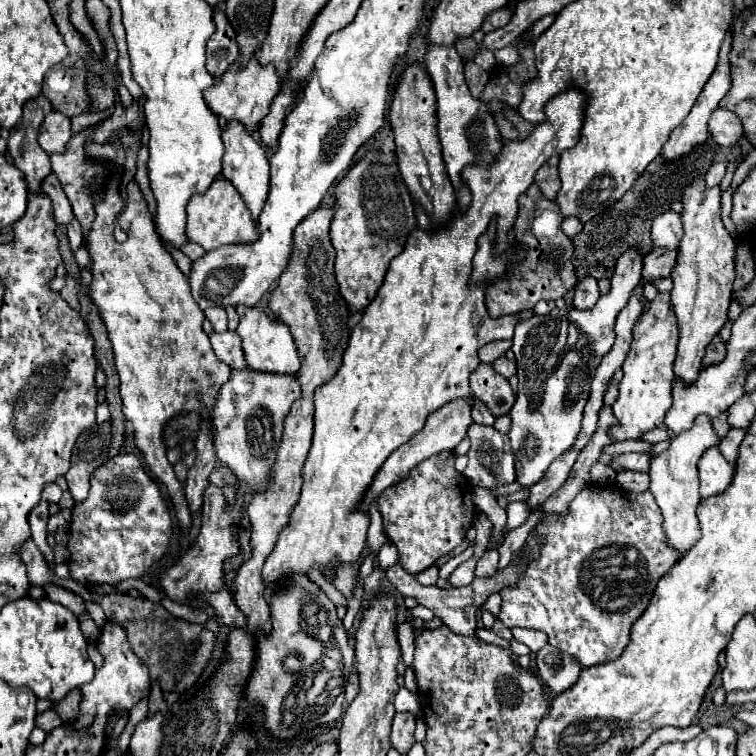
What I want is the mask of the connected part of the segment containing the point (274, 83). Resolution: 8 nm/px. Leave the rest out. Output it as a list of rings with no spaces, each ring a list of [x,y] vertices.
[[[253,56],[249,62],[239,62],[235,60],[225,74],[203,92],[205,102],[209,104],[209,108],[217,114],[223,116],[225,120],[237,120],[241,124],[245,124],[245,128],[249,132],[255,132],[259,128],[259,122],[267,116],[271,100],[277,96],[279,92],[279,76],[275,72],[275,66],[269,64],[261,64],[257,60],[257,56]]]

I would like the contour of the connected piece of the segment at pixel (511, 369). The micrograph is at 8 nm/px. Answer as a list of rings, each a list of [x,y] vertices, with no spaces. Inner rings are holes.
[[[505,356],[497,358],[497,360],[493,362],[493,368],[495,368],[495,372],[503,374],[505,378],[511,378],[511,376],[515,374],[515,362],[513,362],[513,360],[507,360]]]

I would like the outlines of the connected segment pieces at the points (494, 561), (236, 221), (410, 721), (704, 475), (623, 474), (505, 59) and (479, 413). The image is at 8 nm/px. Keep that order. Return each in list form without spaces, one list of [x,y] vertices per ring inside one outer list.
[[[487,550],[483,554],[483,558],[477,562],[477,568],[475,568],[475,576],[477,578],[489,578],[497,572],[497,564],[499,564],[499,552],[493,552],[493,550]]]
[[[217,178],[205,196],[193,196],[187,208],[187,236],[191,242],[197,242],[205,250],[215,250],[225,244],[249,244],[257,240],[257,224],[251,218],[249,208],[241,200],[237,188],[225,180]]]
[[[411,712],[395,714],[391,728],[391,744],[399,754],[407,754],[409,748],[415,744],[413,730],[415,730],[415,714]]]
[[[717,448],[705,452],[699,460],[699,478],[701,478],[701,498],[707,500],[711,496],[723,494],[733,482],[735,468],[719,454]]]
[[[631,470],[619,471],[616,476],[617,485],[629,493],[643,493],[649,489],[649,474]]]
[[[510,45],[505,48],[496,50],[494,52],[494,56],[498,63],[506,65],[506,66],[515,65],[521,59],[519,52],[518,52],[516,46],[514,46],[514,45]]]
[[[475,400],[475,404],[473,404],[473,420],[475,420],[477,424],[489,424],[489,426],[493,426],[493,422],[495,422],[493,414],[491,414],[491,412],[485,408],[485,404],[479,402],[479,400]]]

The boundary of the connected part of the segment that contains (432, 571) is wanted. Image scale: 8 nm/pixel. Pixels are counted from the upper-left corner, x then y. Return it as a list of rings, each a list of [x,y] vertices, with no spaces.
[[[429,566],[425,572],[417,574],[415,578],[417,578],[421,584],[425,584],[425,586],[433,586],[433,584],[437,584],[437,580],[439,580],[439,568],[437,568],[437,566]]]

